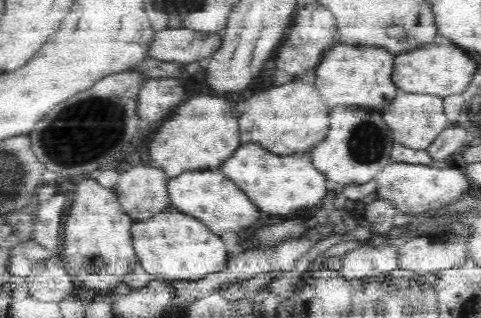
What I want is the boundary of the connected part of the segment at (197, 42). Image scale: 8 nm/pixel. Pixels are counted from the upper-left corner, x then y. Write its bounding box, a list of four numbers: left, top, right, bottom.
[149,27,221,63]

